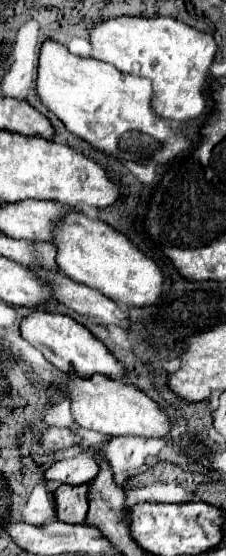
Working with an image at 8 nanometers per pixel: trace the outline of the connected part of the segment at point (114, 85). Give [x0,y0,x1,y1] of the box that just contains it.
[36,38,192,164]

